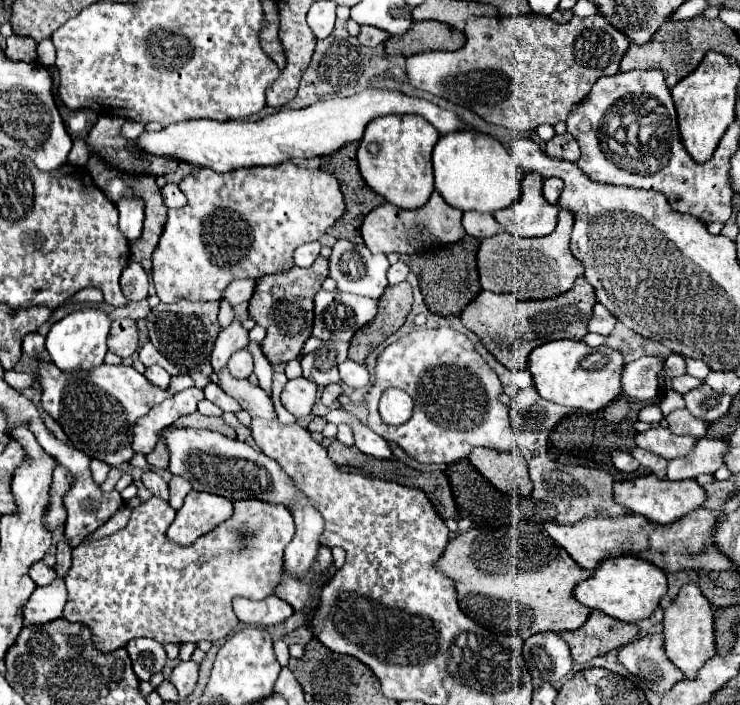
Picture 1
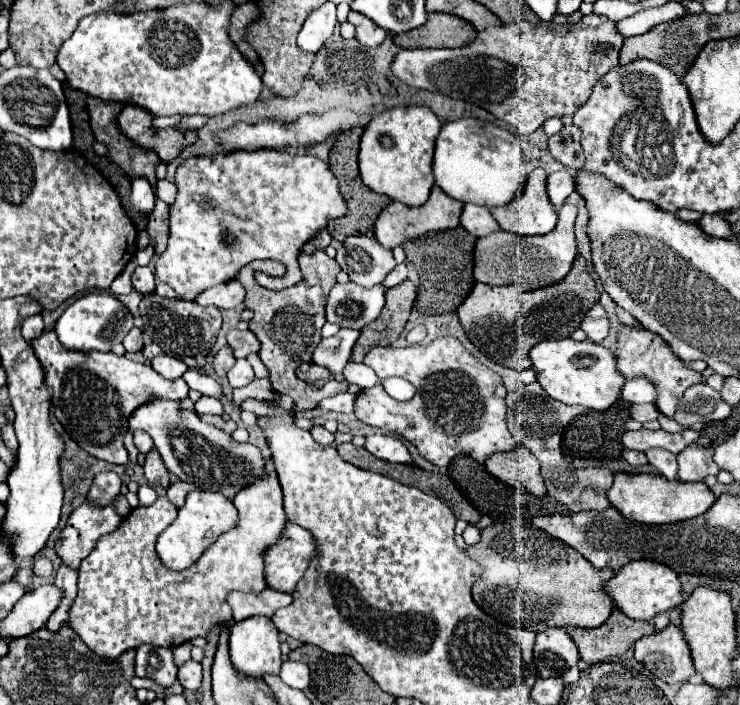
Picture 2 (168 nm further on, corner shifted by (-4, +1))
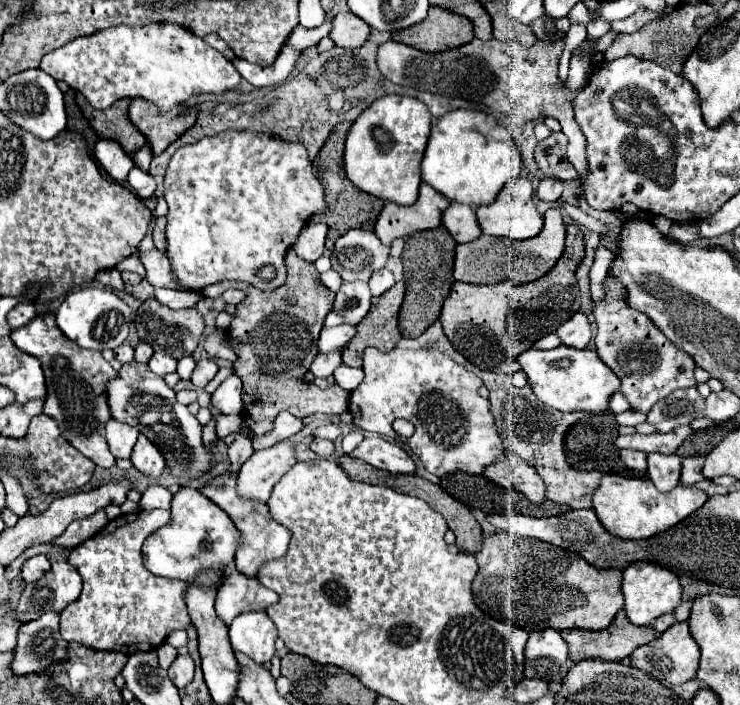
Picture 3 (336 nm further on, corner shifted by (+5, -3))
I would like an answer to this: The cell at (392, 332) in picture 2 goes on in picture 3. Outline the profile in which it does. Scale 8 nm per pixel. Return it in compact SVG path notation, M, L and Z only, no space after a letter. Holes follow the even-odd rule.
M397 282L387 294L373 298L371 314L363 318L357 326L357 334L343 348L343 362L347 366L361 368L363 366L363 350L369 346L379 348L381 352L389 352L401 340L401 332L397 326L399 308L405 296L405 282Z

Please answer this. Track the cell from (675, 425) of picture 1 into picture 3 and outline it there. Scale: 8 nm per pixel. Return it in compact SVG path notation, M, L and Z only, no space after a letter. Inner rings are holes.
M607 276L603 286L605 300L593 302L591 308L597 322L597 354L619 376L621 392L629 400L631 408L647 414L655 402L673 390L695 386L695 360L667 340L663 332L645 318L643 312L627 304L627 290L613 276Z

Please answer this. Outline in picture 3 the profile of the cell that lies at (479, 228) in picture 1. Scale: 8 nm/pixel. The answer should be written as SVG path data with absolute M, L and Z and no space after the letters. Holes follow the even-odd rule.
M451 202L451 206L443 212L443 226L449 230L449 234L459 244L473 242L481 236L481 230L475 218L475 210L467 204Z

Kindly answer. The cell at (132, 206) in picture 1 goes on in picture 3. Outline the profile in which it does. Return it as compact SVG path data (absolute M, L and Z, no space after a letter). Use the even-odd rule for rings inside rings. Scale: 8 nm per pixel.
M132 168L131 172L129 172L129 184L135 190L135 194L139 198L143 198L143 200L151 198L153 192L155 192L155 186L157 186L155 178L149 172L143 172L139 168Z

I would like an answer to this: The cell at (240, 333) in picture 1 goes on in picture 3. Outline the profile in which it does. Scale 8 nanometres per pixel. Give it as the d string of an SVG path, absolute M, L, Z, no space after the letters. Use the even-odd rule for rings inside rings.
M211 358L199 360L197 366L195 366L195 370L193 370L193 374L191 374L193 386L195 386L195 388L205 388L205 384L215 378L217 370L219 370L219 368L217 368L215 360L211 360Z

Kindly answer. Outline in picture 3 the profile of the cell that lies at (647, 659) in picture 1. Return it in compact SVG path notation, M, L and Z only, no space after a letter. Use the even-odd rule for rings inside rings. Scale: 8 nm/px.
M677 622L673 624L669 630L665 630L657 640L637 648L631 654L631 664L647 674L651 674L655 680L659 680L661 684L665 684L667 688L679 686L691 678L695 678L697 668L699 668L699 646L693 640L691 632L689 632L689 624L687 622Z

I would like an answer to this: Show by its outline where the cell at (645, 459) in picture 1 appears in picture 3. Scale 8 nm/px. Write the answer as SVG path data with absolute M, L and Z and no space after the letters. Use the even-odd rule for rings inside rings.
M647 454L649 468L647 474L657 490L669 492L675 486L679 486L679 474L681 474L681 458L677 454L663 456L663 454Z

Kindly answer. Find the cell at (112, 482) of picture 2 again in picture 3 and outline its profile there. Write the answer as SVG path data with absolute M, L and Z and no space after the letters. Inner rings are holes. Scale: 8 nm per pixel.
M105 510L95 512L89 518L83 520L75 520L67 526L67 530L55 538L55 542L59 542L59 546L71 546L75 548L77 544L83 544L85 540L89 540L91 536L95 536L99 530L103 530L107 526L109 518L105 514Z

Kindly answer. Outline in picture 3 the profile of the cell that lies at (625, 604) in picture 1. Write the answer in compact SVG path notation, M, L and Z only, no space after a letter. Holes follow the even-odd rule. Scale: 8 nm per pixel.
M633 562L625 568L623 572L623 596L625 596L625 612L627 618L635 624L635 626L653 626L655 618L667 614L667 612L675 612L675 608L681 602L681 582L679 578L663 568L657 566L653 562Z

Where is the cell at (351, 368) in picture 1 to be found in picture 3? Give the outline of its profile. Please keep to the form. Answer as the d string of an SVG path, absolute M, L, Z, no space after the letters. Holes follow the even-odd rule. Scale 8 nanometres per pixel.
M341 364L333 372L333 376L335 376L335 384L339 384L347 392L353 392L363 382L363 370L361 368L349 368L345 364Z

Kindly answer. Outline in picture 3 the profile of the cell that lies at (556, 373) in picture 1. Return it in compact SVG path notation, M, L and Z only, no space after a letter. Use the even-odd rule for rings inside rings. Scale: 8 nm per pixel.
M559 346L553 350L525 350L519 356L521 370L527 374L529 384L535 392L535 396L557 410L563 412L591 412L599 414L605 412L609 406L609 400L615 392L619 392L621 380L615 376L615 372L601 362L597 352L593 350L575 350L569 346Z

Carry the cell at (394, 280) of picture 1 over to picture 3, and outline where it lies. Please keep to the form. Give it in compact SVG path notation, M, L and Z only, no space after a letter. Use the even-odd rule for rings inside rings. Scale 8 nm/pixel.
M387 268L377 270L377 272L371 276L371 280L369 280L369 288L371 288L371 294L373 294L373 296L381 296L381 294L387 292L393 284L395 284L393 274L391 274Z

